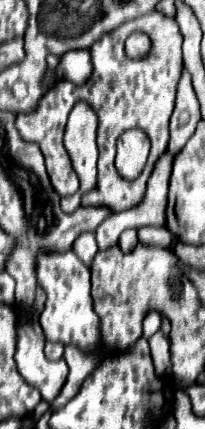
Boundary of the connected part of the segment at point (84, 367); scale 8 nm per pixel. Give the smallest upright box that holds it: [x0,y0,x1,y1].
[52,346,96,412]

